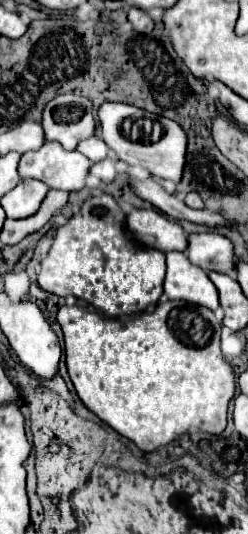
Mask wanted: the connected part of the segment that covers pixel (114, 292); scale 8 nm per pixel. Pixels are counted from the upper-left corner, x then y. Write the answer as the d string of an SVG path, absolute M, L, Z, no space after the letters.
M109 194L87 200L81 206L81 210L75 216L71 216L71 220L65 226L57 230L53 246L47 258L41 260L41 270L37 274L37 282L45 292L51 292L61 298L65 296L81 298L109 318L139 314L147 310L147 306L157 304L163 294L163 278L165 278L165 254L153 248L139 246L135 244L135 240L127 236L125 212Z

